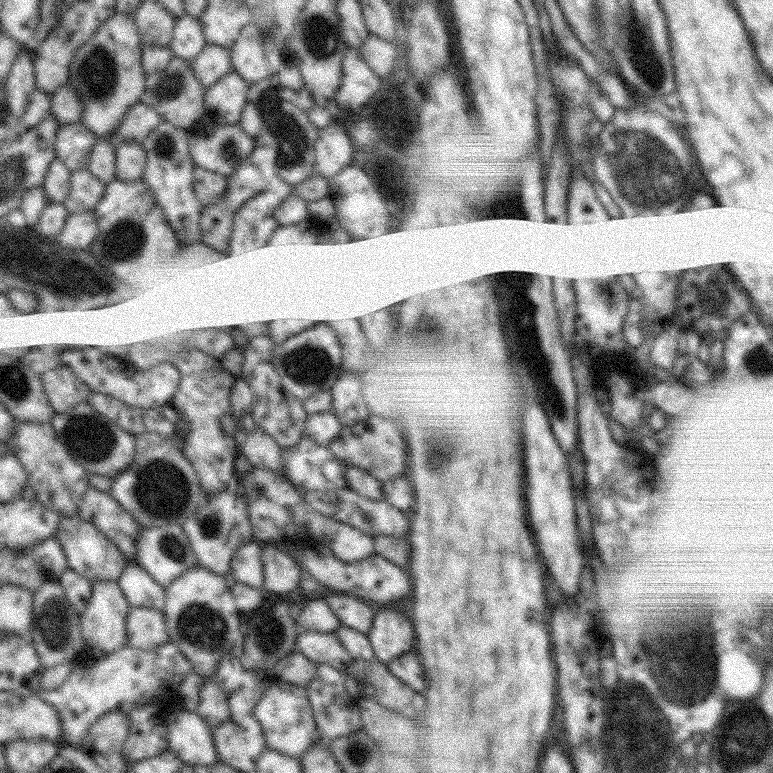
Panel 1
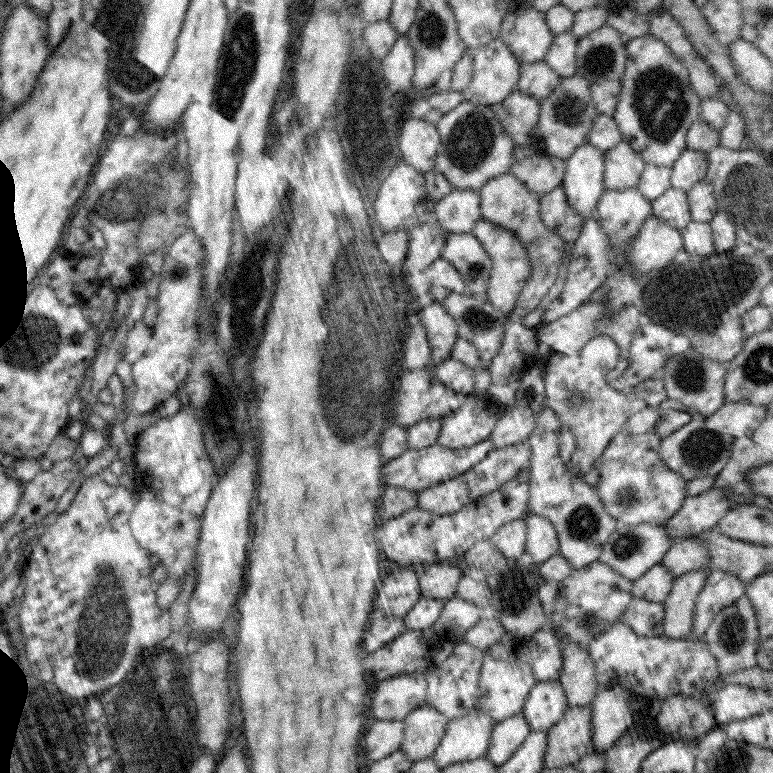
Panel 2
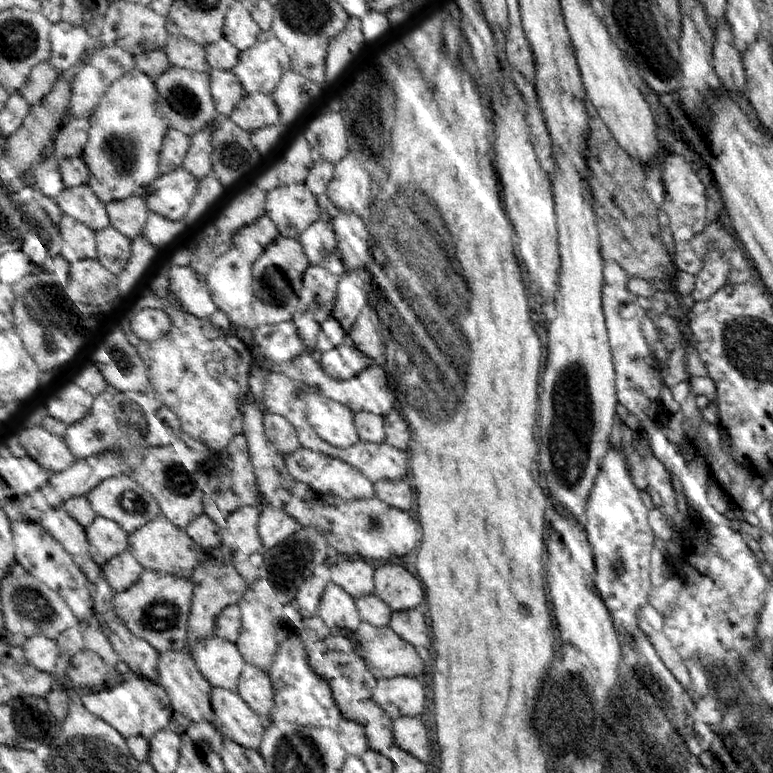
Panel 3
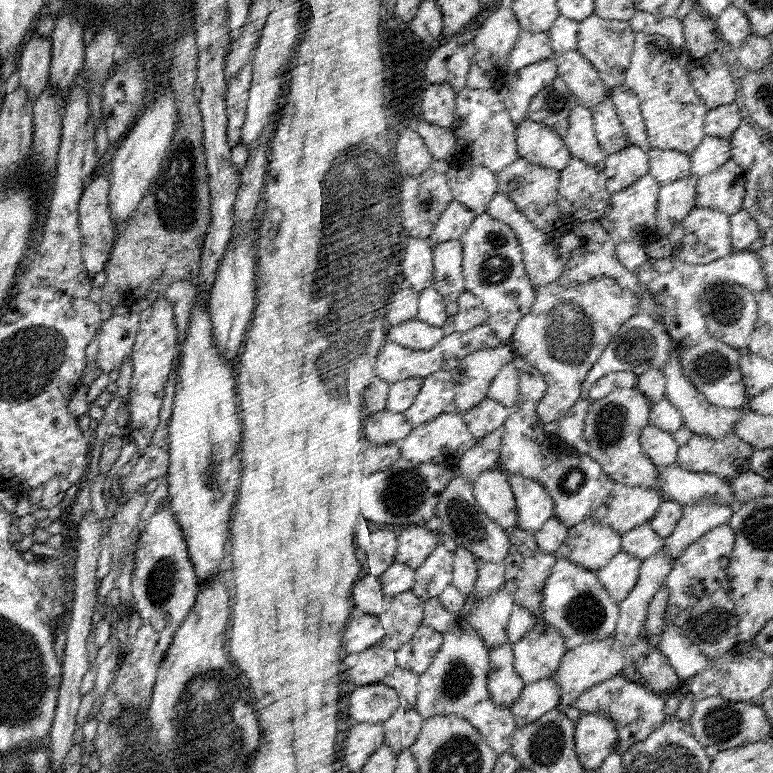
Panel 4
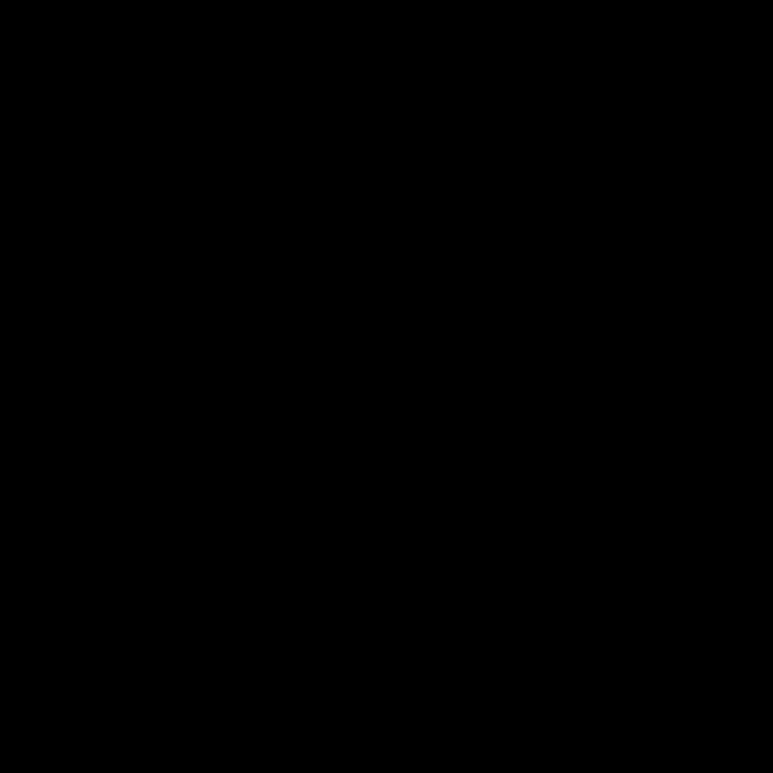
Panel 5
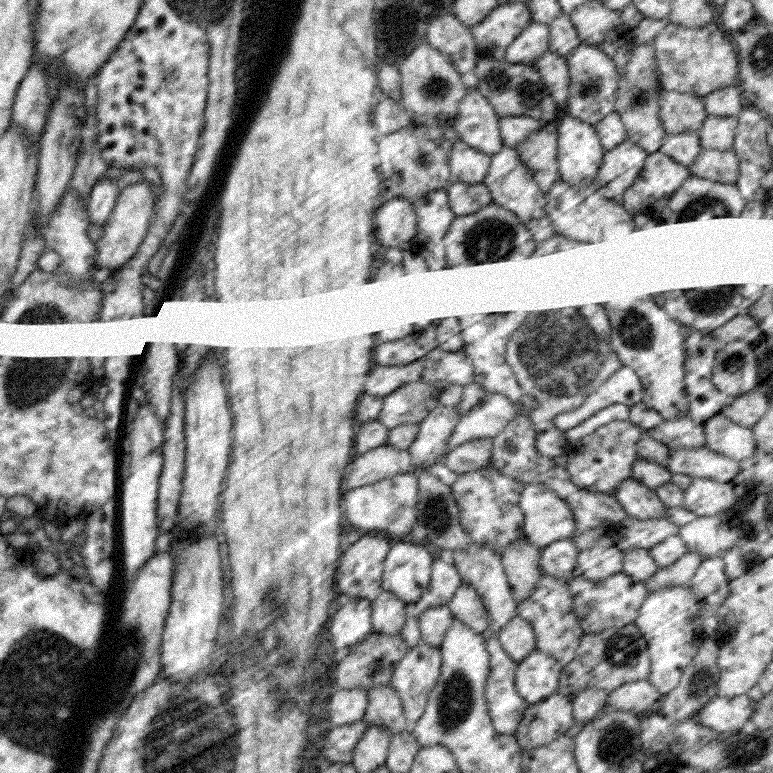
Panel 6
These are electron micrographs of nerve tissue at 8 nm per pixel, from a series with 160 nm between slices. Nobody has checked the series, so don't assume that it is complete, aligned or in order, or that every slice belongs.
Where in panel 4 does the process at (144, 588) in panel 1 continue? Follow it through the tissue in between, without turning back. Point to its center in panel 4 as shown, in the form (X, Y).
(644, 542)

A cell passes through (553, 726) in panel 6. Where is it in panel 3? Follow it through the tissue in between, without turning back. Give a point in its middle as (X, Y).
(232, 717)

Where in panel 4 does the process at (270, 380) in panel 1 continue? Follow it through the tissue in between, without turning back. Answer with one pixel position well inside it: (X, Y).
(473, 314)

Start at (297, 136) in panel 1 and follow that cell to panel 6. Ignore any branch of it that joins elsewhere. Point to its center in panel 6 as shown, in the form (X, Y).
(477, 125)

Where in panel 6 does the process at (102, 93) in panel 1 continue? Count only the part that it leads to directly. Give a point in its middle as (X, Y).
(681, 114)

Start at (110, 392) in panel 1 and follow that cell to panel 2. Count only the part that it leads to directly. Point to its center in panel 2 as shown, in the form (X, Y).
(598, 358)

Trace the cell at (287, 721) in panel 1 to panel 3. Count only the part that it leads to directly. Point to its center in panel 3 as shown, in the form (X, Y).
(264, 615)

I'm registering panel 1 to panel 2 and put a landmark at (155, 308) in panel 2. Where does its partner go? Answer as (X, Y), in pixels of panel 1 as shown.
(634, 340)

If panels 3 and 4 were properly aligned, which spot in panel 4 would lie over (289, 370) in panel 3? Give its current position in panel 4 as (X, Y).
(480, 348)

